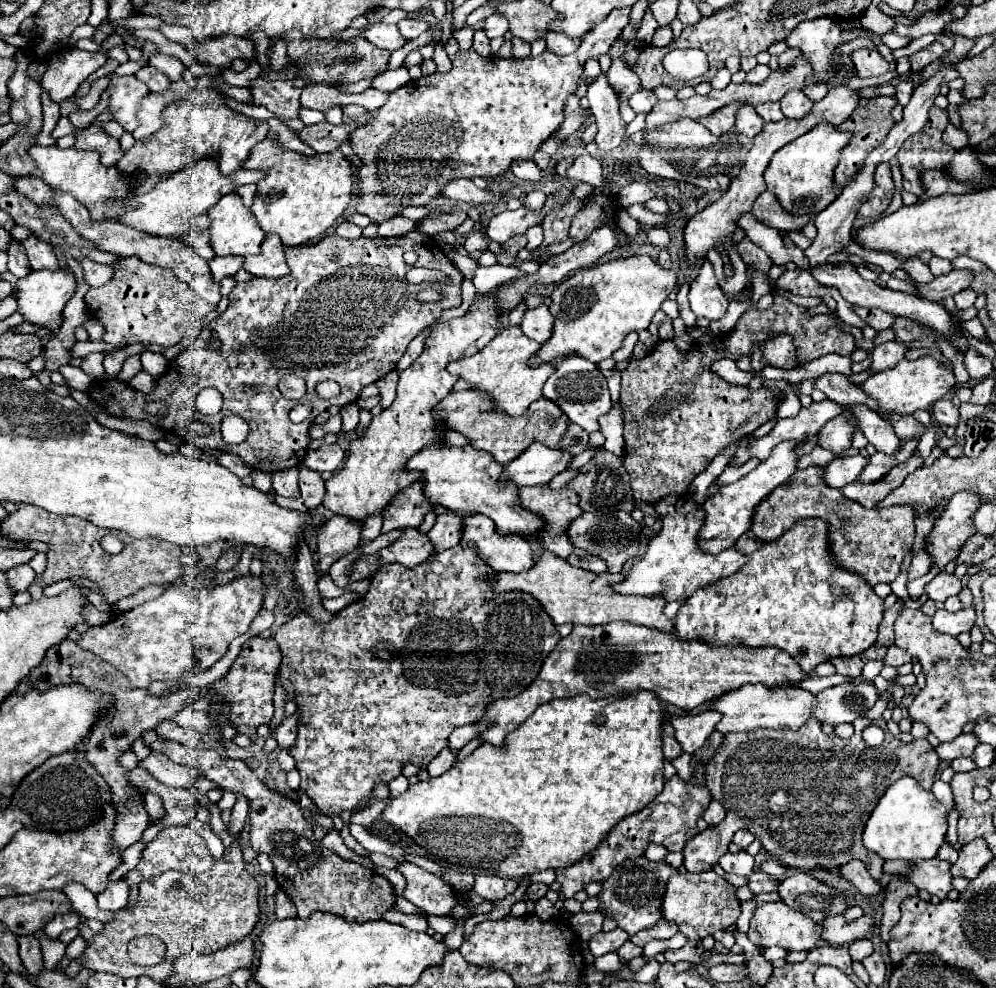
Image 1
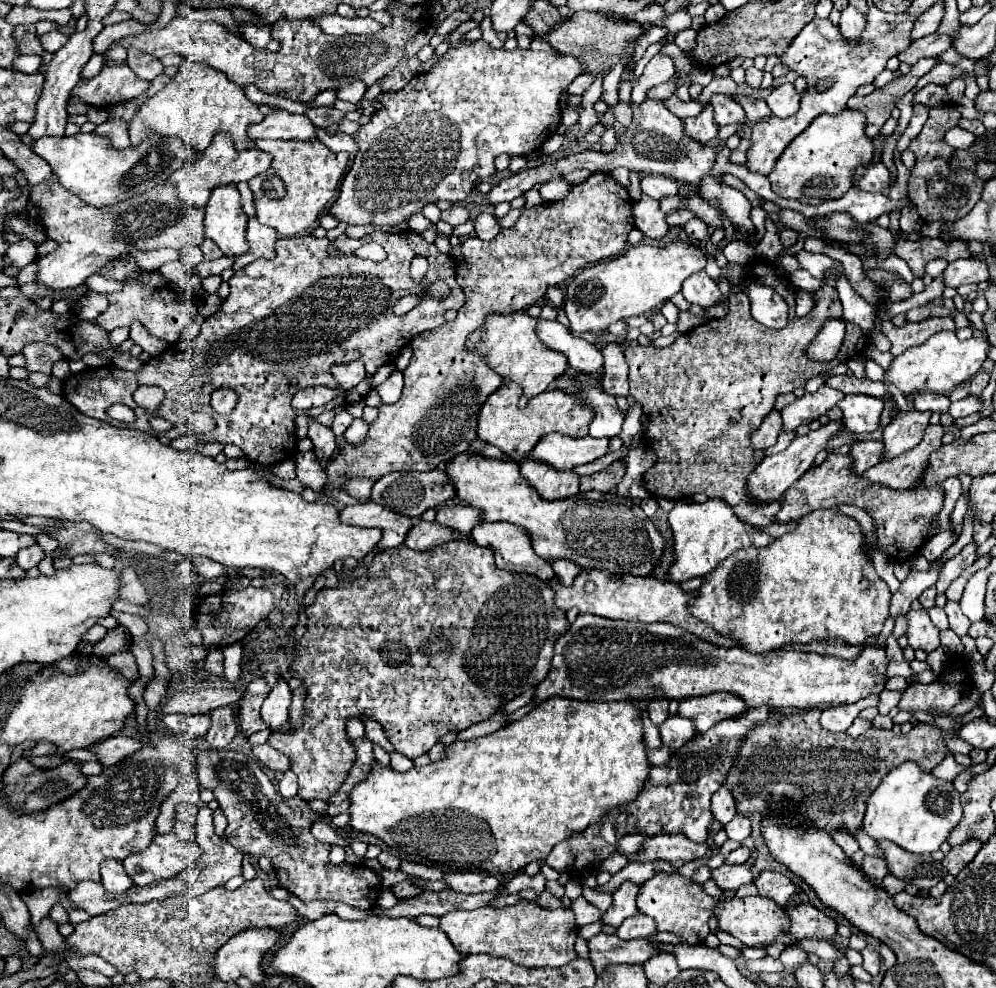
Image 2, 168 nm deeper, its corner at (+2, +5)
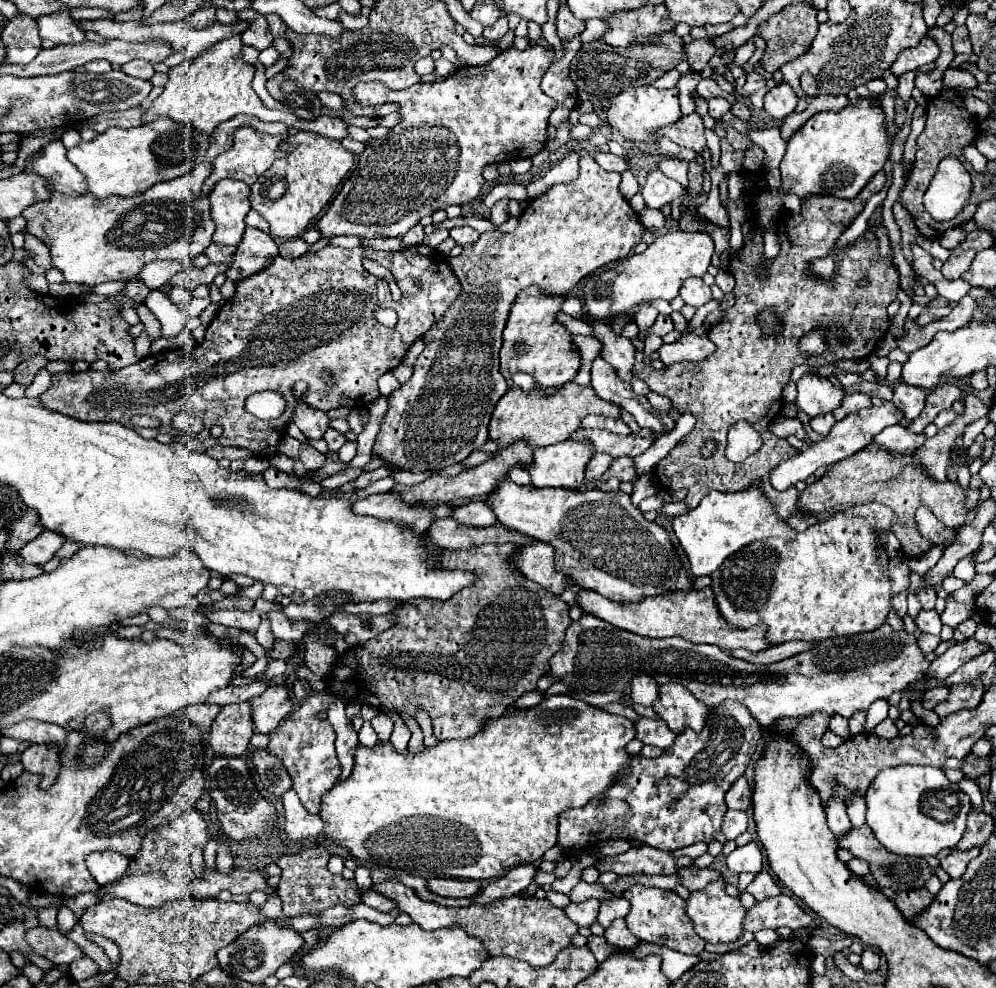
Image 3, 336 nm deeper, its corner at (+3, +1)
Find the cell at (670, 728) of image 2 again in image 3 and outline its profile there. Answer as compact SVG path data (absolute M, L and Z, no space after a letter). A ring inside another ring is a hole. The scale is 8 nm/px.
M639 719L635 721L635 739L643 741L645 745L667 749L673 745L675 733L671 733L665 721L661 719Z

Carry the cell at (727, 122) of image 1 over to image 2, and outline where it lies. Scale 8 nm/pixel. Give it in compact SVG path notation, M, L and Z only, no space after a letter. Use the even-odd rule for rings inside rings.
M710 105L700 115L684 119L684 127L686 127L686 135L700 143L712 141L720 129L720 125L714 121L714 111L710 109Z

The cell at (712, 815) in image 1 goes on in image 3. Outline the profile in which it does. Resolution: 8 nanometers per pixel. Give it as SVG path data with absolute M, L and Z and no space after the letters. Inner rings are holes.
M741 775L731 785L731 789L725 795L725 801L727 801L729 809L739 809L739 811L747 811L749 809L749 805L751 805L751 789L749 789L749 783L747 783L745 775Z

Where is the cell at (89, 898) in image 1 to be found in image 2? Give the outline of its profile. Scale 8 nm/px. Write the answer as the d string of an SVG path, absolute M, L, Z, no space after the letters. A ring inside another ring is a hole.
M50 887L50 889L42 889L42 891L32 891L32 893L20 893L22 901L28 905L30 913L32 913L32 927L36 929L36 925L48 917L50 909L54 903L58 903L60 895L64 895L66 891L64 889L56 889L56 887Z

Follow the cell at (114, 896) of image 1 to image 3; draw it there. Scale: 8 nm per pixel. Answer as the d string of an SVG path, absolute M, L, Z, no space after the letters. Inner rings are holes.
M101 851L101 853L89 853L87 857L87 869L101 887L111 885L121 875L125 875L127 865L129 865L129 859L121 853Z

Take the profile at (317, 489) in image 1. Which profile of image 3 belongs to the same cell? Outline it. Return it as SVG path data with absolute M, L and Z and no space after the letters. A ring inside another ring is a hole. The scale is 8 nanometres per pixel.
M309 443L301 445L301 461L303 461L303 465L305 465L307 471L315 471L315 469L323 467L325 459L327 457L323 453L319 453L315 447L311 447Z

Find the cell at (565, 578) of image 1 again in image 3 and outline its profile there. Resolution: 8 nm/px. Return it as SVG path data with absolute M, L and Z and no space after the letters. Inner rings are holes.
M705 587L701 591L689 591L689 593L677 591L677 593L667 593L663 597L647 597L635 605L621 605L621 603L609 601L595 591L581 591L577 605L585 613L591 613L591 615L607 621L617 629L625 629L635 635L643 635L643 637L651 637L651 639L653 637L655 639L683 637L683 639L689 639L691 643L709 643L709 645L717 645L725 651L731 651L731 649L763 651L763 649L771 647L765 641L765 631L767 631L765 625L755 625L751 629L737 629L735 625L729 625L717 609L711 587Z

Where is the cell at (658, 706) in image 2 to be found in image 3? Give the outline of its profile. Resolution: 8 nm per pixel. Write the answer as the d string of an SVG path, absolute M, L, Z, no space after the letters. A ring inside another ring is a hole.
M639 673L637 677L633 677L631 699L639 705L653 705L659 699L657 697L657 683L653 681L653 677L647 677L645 673Z

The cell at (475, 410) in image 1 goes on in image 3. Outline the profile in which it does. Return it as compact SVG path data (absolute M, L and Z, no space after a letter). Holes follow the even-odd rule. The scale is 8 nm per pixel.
M573 381L561 385L553 395L547 395L539 385L531 391L523 391L521 387L511 387L497 403L491 423L489 423L489 437L499 445L507 447L519 439L527 439L535 447L545 447L553 443L567 441L573 431L579 429L581 419L587 415L605 415L619 419L621 409L611 401L597 397L591 385L581 387Z

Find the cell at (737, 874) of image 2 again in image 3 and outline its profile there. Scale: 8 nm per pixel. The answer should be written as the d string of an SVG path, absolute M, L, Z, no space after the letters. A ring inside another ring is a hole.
M683 867L683 869L677 869L677 877L679 877L681 885L687 887L689 891L703 889L703 887L707 887L707 883L711 883L715 879L723 879L723 875L719 871L699 869L699 867Z

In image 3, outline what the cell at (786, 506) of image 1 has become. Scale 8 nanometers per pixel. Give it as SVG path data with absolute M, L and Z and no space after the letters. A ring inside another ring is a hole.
M871 443L867 449L861 453L855 453L853 457L847 457L845 461L839 461L837 465L831 465L827 473L815 481L813 485L805 487L805 491L799 497L799 509L803 513L813 513L819 515L835 505L863 505L863 503L885 503L891 507L899 523L891 527L895 531L895 537L903 545L903 553L907 557L921 557L929 551L931 543L917 533L917 523L915 523L915 511L921 505L927 505L935 517L945 523L951 529L957 529L959 525L965 523L967 513L977 505L979 501L979 489L963 489L957 481L933 481L933 477L925 477L917 465L913 465L911 455L901 455L895 457L891 455L883 445Z

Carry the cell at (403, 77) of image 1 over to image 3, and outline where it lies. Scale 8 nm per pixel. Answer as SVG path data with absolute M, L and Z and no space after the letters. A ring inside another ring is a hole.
M319 93L317 97L319 97L321 105L325 105L329 109L343 109L343 99L335 93Z

